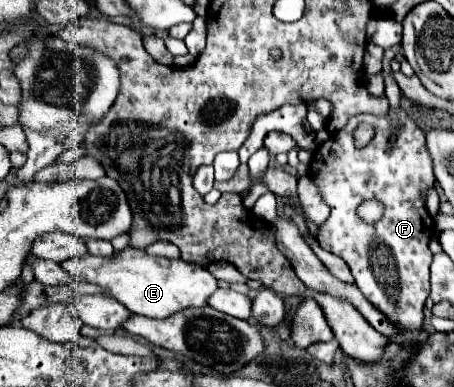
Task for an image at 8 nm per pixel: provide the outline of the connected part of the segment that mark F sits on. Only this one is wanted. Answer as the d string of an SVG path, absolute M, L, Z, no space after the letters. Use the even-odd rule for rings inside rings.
M404 109L392 111L386 117L374 117L374 115L354 115L346 129L332 135L330 141L322 143L318 151L314 153L314 161L310 165L310 175L320 185L324 201L330 205L330 217L326 223L318 229L318 243L332 251L334 255L342 257L358 285L358 289L392 321L392 325L398 327L400 333L410 331L422 331L424 323L424 301L430 293L430 261L432 253L428 249L428 241L434 233L434 219L430 217L428 209L424 207L424 189L434 185L434 173L432 173L432 157L428 157L428 149L424 149L424 133L418 129L418 125L406 115ZM360 123L368 123L374 127L374 137L366 147L358 147L354 141L354 131ZM396 133L396 147L388 147L388 137ZM368 199L382 201L386 211L384 217L376 225L362 223L356 215L356 207Z

